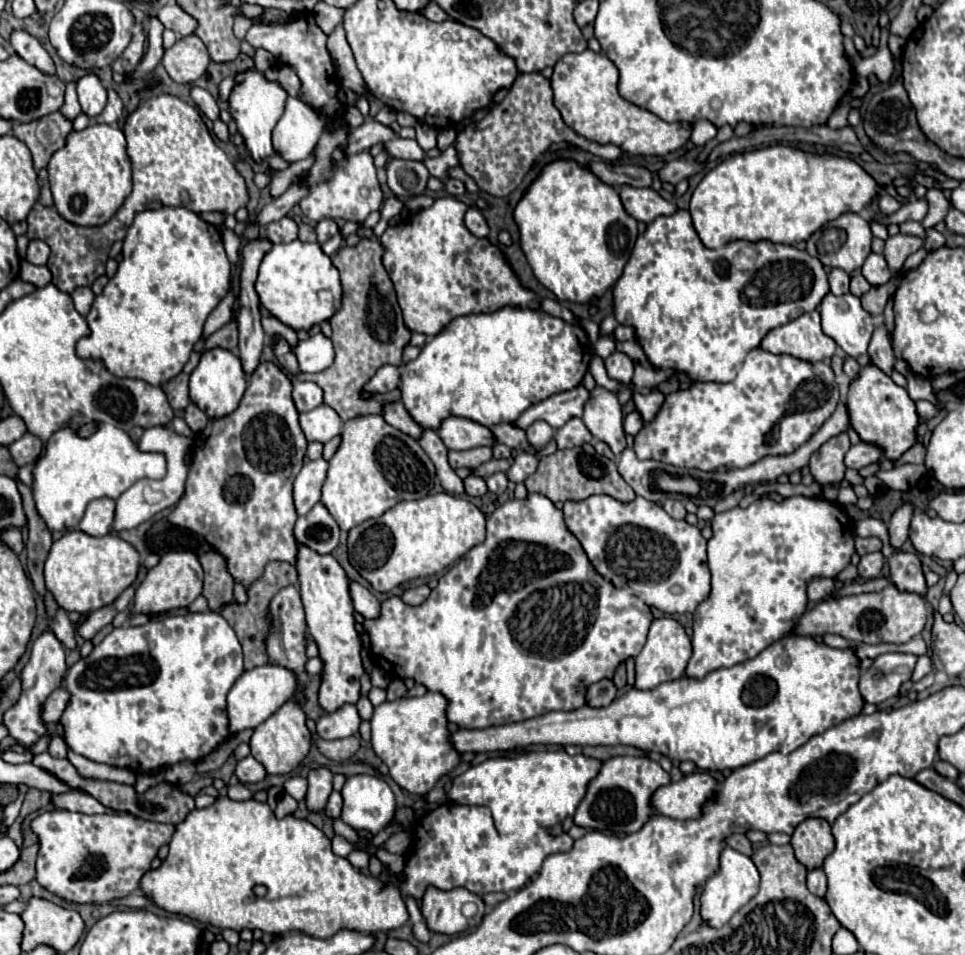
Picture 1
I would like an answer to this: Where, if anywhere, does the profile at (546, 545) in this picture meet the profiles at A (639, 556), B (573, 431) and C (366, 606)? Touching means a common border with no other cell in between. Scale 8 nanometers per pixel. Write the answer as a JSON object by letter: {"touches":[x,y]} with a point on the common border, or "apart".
{"A":{"touches":[593,565]},"B":"apart","C":{"touches":[379,616]}}

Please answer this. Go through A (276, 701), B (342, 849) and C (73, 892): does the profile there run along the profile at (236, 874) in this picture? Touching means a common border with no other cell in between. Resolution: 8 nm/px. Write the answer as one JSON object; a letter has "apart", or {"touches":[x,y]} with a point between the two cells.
{"A":"apart","B":{"touches":[335,853]},"C":{"touches":[173,834]}}

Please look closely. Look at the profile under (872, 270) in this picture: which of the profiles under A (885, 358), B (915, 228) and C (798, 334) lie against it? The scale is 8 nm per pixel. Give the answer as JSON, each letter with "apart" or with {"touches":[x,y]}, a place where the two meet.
{"A":"apart","B":"apart","C":"apart"}

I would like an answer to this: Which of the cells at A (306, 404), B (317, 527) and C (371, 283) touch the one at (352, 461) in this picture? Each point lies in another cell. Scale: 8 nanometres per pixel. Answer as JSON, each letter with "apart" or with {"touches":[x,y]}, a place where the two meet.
{"A":"apart","B":{"touches":[331,516]},"C":{"touches":[363,415]}}

